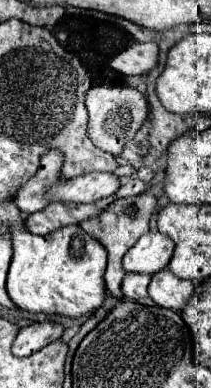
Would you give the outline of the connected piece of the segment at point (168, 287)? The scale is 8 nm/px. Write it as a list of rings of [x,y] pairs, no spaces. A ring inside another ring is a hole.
[[[162,269],[152,275],[148,295],[160,307],[166,307],[172,311],[182,311],[182,307],[186,307],[186,299],[190,299],[190,295],[194,295],[194,283],[176,277],[168,269]]]

